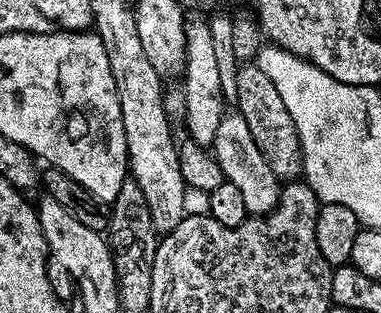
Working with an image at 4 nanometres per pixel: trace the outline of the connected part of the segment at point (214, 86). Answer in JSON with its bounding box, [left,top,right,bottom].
[183,19,227,145]

